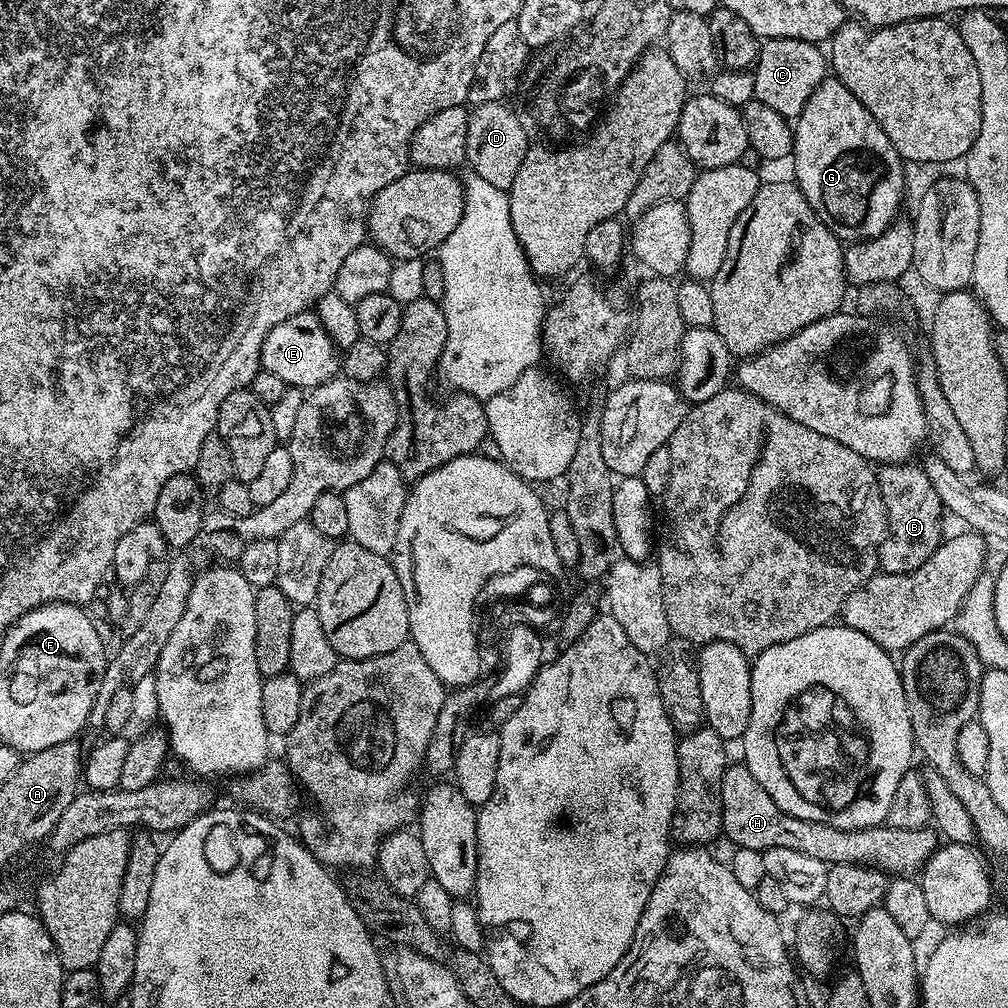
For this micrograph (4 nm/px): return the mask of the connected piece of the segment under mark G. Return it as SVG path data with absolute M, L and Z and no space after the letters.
M825 78L820 83L818 90L810 94L806 106L802 106L802 114L795 117L794 146L790 164L796 167L794 182L802 190L806 202L814 210L818 219L827 226L842 242L855 242L858 240L869 240L878 234L882 234L901 215L900 203L904 200L904 168L905 161L900 159L898 150L886 138L882 126L846 90L841 80Z

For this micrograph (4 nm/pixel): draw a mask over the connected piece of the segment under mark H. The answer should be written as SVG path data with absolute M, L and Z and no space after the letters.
M743 762L729 763L722 778L722 822L723 835L729 836L735 847L746 850L758 850L764 853L768 848L782 850L798 850L798 854L810 854L810 858L818 858L818 862L826 865L863 864L869 869L885 868L893 877L916 874L938 847L938 836L931 827L925 826L914 830L901 828L859 828L858 830L842 830L838 826L830 826L826 822L810 822L802 818L794 818L786 814L766 794L762 782L750 774L747 764Z

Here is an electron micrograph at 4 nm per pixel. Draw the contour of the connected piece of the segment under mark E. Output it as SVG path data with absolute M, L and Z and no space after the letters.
M315 311L299 312L274 326L262 342L260 367L270 374L278 374L285 386L292 384L301 390L316 388L337 375L342 360L336 344L332 340Z

